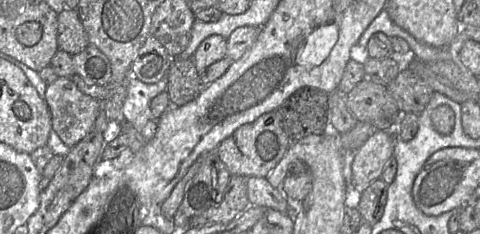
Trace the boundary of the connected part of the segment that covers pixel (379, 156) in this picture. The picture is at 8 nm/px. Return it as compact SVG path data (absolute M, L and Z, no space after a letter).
M374 130L372 135L350 155L350 172L353 185L364 190L381 174L387 161L393 156L393 138L387 131Z

